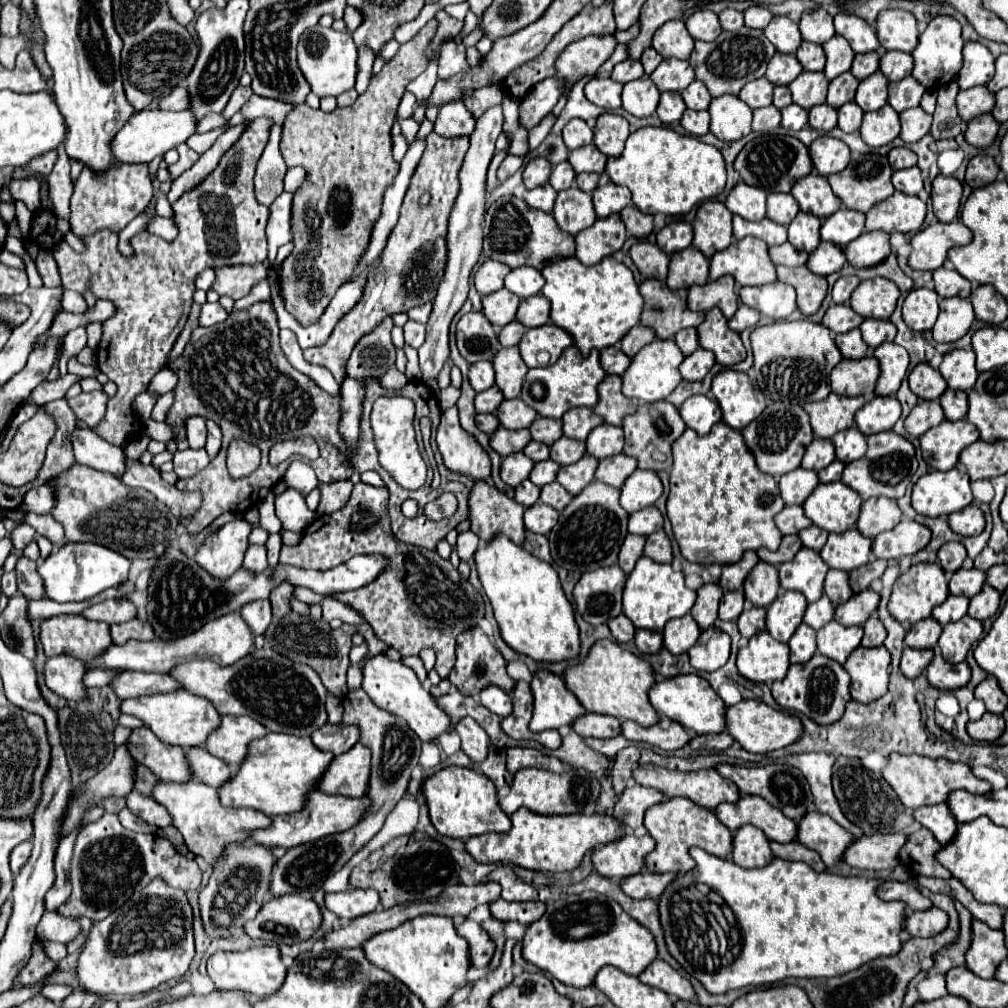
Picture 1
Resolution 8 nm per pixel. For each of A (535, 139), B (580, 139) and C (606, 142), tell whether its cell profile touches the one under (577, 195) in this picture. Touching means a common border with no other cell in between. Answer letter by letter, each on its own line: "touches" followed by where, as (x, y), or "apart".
A: apart
B: apart
C: apart

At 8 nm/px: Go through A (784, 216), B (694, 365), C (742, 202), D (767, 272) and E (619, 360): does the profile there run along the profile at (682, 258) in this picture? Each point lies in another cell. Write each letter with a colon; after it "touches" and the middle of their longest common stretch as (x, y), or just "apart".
A: apart
B: apart
C: apart
D: touches (708, 268)
E: apart

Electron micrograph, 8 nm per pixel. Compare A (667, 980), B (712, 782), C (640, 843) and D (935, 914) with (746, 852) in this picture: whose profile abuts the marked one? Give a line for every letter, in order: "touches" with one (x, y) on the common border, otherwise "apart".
A: apart
B: apart
C: apart
D: apart

